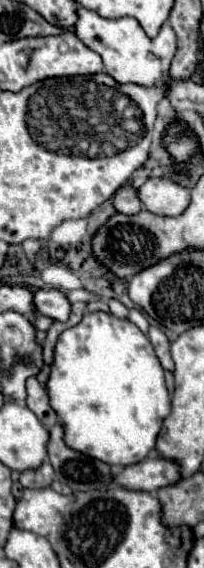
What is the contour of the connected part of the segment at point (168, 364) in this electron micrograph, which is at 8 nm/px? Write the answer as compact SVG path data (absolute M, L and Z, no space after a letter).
M150 327L148 339L150 339L152 345L154 345L154 351L156 351L156 357L160 359L160 365L162 365L166 371L174 371L174 363L172 363L172 357L170 357L170 341L168 341L168 337L166 337L160 329Z

